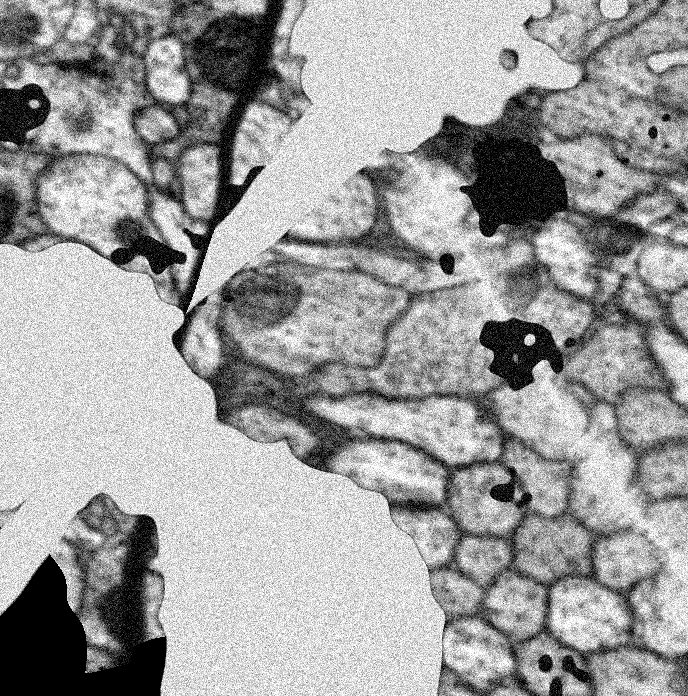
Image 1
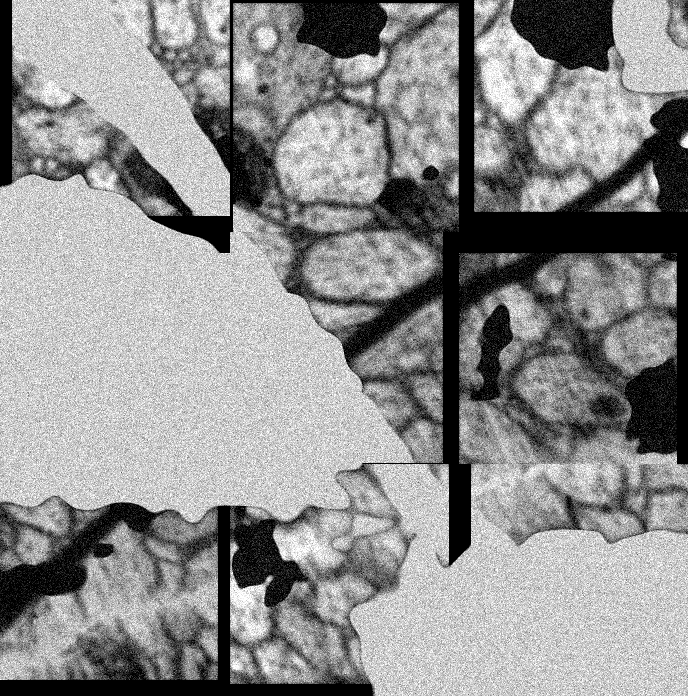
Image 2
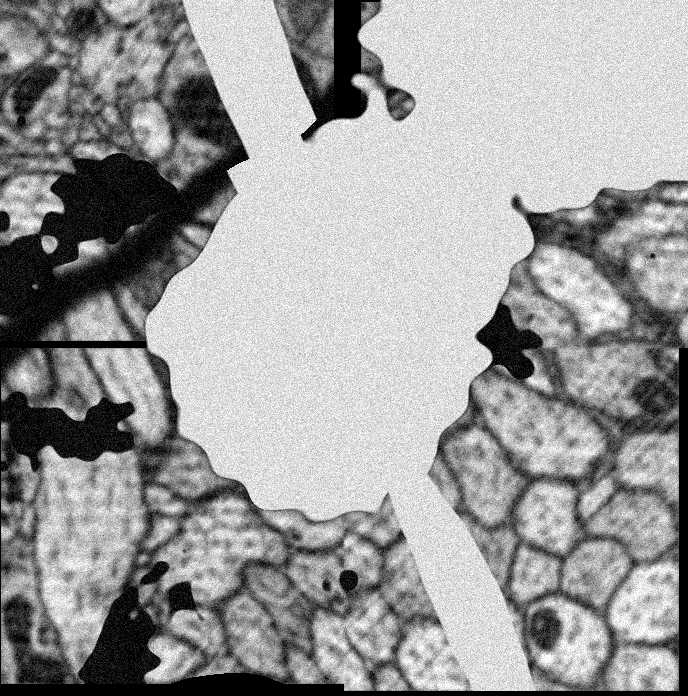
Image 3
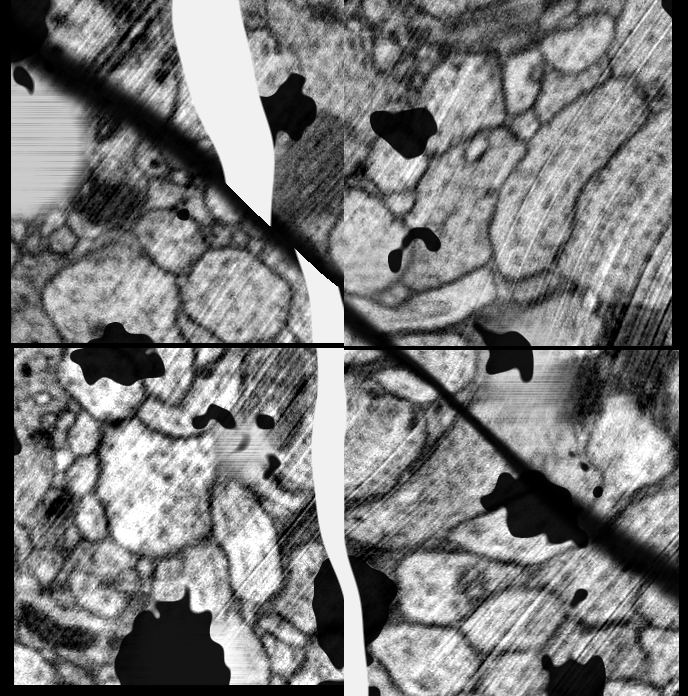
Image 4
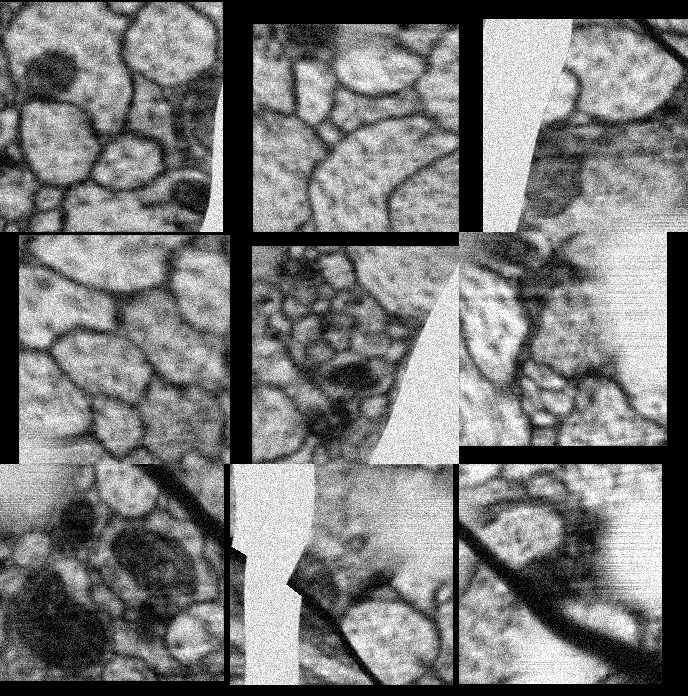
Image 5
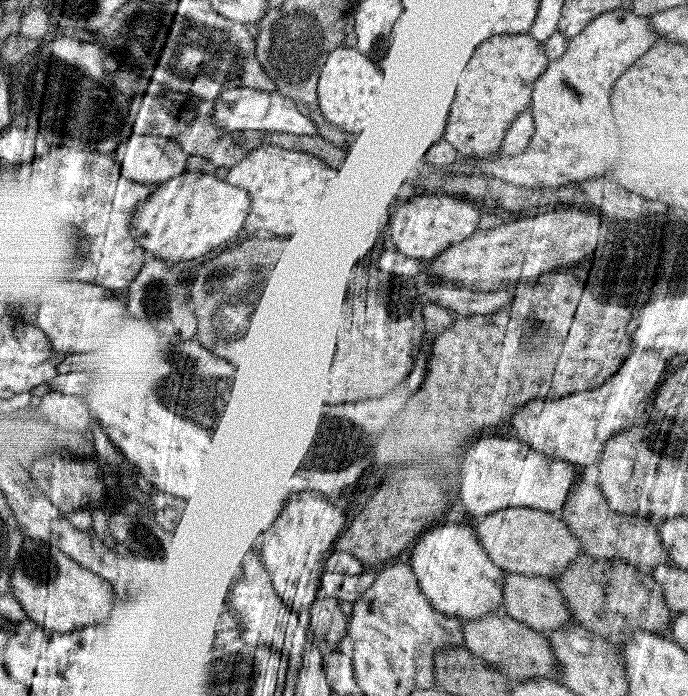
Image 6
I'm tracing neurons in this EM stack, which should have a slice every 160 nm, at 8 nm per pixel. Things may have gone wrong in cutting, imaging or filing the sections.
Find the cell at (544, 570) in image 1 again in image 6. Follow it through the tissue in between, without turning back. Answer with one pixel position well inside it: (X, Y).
(611, 597)

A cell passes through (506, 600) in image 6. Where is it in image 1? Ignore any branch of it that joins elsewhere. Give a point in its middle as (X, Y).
(481, 559)

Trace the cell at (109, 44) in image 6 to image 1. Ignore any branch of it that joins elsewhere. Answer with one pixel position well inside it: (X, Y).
(148, 8)

